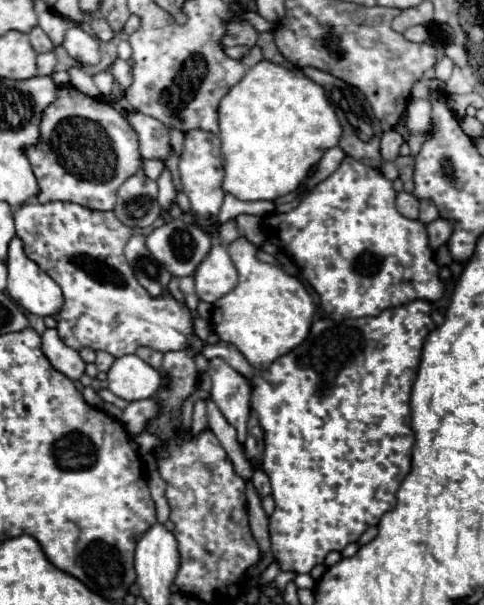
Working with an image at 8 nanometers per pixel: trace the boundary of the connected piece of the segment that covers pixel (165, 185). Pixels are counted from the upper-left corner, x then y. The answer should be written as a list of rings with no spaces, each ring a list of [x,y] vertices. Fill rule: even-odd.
[[[165,169],[161,173],[161,177],[157,179],[157,183],[159,183],[159,197],[157,197],[157,201],[159,201],[159,205],[163,209],[169,209],[171,201],[175,199],[175,193],[177,193],[175,185],[173,185],[173,179],[171,179],[171,173]]]

